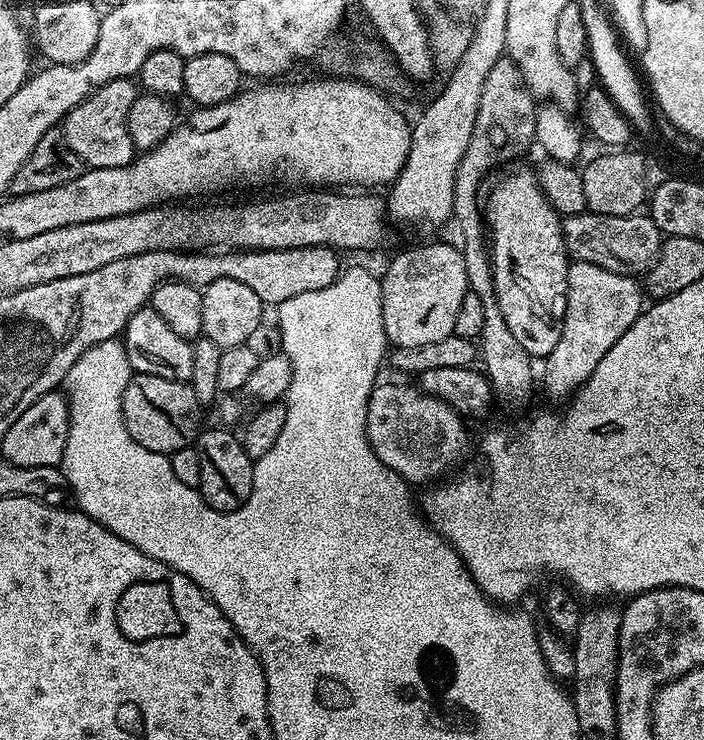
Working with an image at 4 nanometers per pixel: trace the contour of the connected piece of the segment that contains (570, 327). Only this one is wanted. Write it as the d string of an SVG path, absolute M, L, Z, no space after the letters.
M572 260L568 266L568 301L562 322L562 334L558 346L550 350L543 361L542 384L556 400L567 401L579 388L587 384L590 374L606 358L610 346L634 326L646 307L640 293L641 281L635 276L614 274L614 270L602 270L590 262Z

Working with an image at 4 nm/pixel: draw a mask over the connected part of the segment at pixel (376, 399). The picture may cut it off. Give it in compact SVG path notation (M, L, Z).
M380 382L368 395L366 434L370 446L377 458L386 462L386 466L390 466L412 486L424 484L427 480L436 482L447 477L451 473L448 471L467 454L468 428L464 424L467 424L465 417L455 412L446 402L426 394L419 386L411 388L408 384L384 384L384 382Z

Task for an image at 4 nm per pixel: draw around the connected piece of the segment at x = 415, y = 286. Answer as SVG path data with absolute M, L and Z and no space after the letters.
M426 244L422 248L410 248L398 253L389 262L388 269L382 272L382 322L389 345L396 348L426 346L453 335L462 298L466 298L470 290L464 253L453 244Z

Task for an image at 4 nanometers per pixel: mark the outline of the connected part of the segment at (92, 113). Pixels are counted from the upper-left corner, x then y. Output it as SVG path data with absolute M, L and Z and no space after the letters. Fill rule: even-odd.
M135 79L115 80L96 89L93 96L74 106L64 117L62 131L66 142L88 168L121 168L132 163L134 149L126 118L130 118L130 106L134 106L137 95Z

